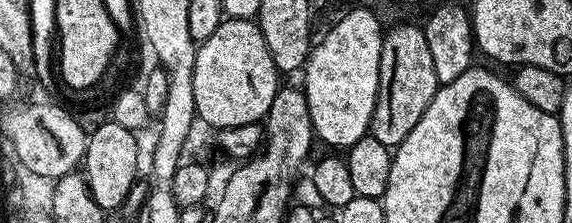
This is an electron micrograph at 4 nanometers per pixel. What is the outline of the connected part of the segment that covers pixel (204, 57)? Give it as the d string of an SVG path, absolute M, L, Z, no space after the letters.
M225 18L214 34L197 47L193 87L195 114L217 130L261 122L279 89L279 71L267 52L263 32L248 18Z

